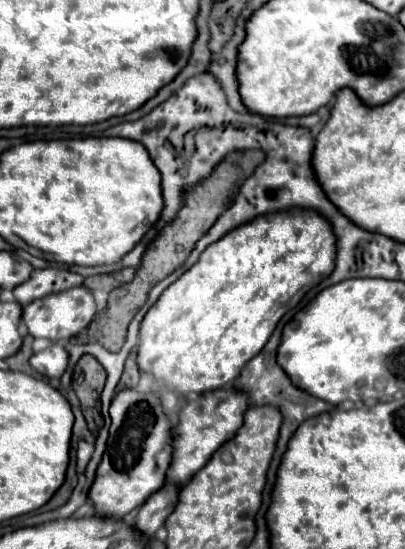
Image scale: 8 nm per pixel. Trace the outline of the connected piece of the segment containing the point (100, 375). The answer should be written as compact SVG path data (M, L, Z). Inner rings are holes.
M82 356L78 360L74 368L72 388L80 398L82 414L92 432L98 432L100 426L104 424L102 412L100 412L100 394L104 388L104 380L106 380L106 372L94 356Z

